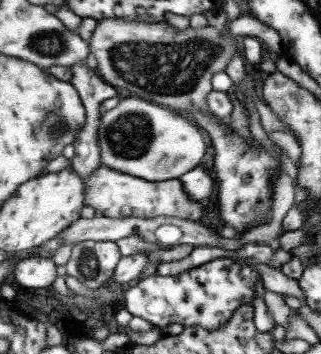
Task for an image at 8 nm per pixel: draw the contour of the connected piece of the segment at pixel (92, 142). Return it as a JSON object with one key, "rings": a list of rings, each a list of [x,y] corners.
{"rings":[[[77,62],[71,66],[71,72],[73,72],[73,78],[71,78],[71,84],[77,86],[77,90],[81,92],[81,98],[85,102],[85,108],[87,108],[87,126],[83,128],[83,132],[77,136],[77,142],[73,144],[75,146],[75,158],[71,160],[71,168],[75,172],[79,172],[83,178],[91,178],[93,172],[97,172],[101,166],[103,166],[103,150],[99,146],[99,128],[101,128],[101,118],[103,118],[103,112],[101,112],[101,104],[105,100],[111,100],[111,98],[117,98],[119,90],[113,86],[113,84],[107,84],[95,70],[91,70],[87,66],[87,62]]]}

